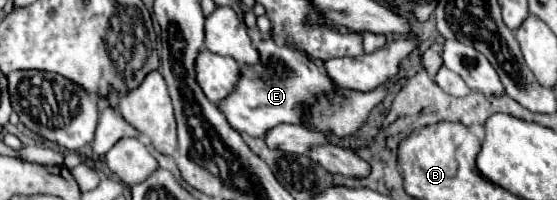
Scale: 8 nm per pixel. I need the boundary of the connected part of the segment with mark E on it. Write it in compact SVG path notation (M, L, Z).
M261 41L257 45L259 63L241 67L239 81L231 95L219 101L219 109L223 111L227 123L235 127L235 131L263 139L267 131L281 123L307 125L305 111L317 101L319 95L327 95L335 89L335 83L317 69L307 55L289 49L285 45L277 45L275 41Z

